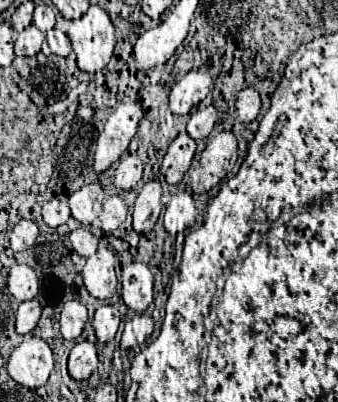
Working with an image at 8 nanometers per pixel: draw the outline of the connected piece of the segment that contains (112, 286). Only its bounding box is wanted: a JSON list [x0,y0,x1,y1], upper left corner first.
[81,247,117,301]

